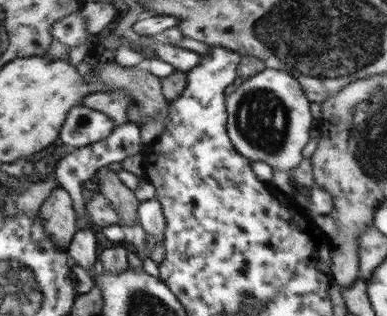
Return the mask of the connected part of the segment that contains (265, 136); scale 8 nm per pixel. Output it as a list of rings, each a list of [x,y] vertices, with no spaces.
[[[270,68],[263,69],[249,80],[237,82],[235,91],[226,97],[226,129],[232,145],[239,154],[249,157],[252,161],[266,162],[279,170],[293,169],[303,160],[301,150],[309,142],[313,116],[309,110],[309,100],[305,98],[303,86],[299,86],[299,83],[292,74]]]

